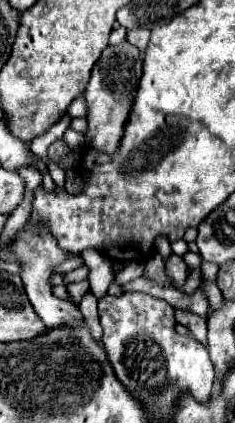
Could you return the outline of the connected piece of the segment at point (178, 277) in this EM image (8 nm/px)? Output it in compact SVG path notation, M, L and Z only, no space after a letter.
M172 255L168 261L166 261L166 273L168 277L174 281L176 287L182 287L184 285L184 271L188 271L186 263L182 257L178 255Z

